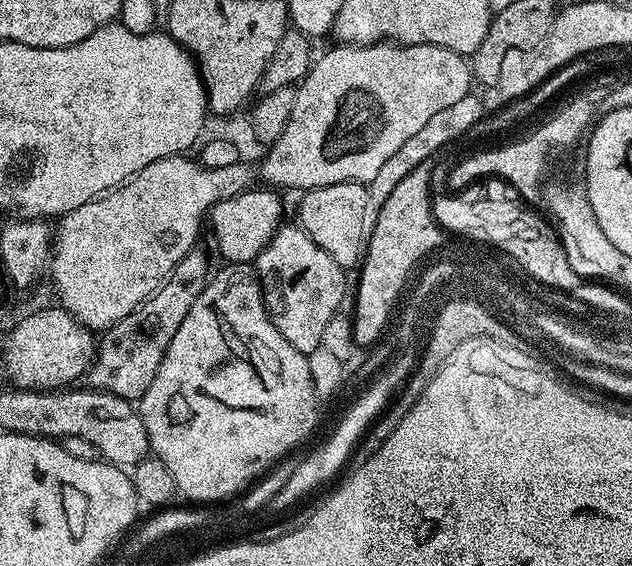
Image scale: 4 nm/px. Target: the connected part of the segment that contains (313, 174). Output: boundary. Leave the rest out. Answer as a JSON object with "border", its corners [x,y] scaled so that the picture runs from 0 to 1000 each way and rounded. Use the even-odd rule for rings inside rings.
{"border":[[[606,74],[603,78],[541,78],[540,81],[528,81],[524,92],[516,92],[509,101],[498,104],[491,115],[491,127],[478,140],[478,147],[470,150],[468,155],[468,187],[462,191],[462,208],[456,208],[456,223],[449,223],[449,237],[443,237],[443,244],[437,244],[434,254],[426,256],[419,263],[421,277],[415,283],[415,304],[411,297],[411,311],[422,318],[422,327],[438,329],[446,332],[472,332],[470,336],[483,336],[486,332],[505,332],[506,329],[525,329],[527,325],[543,325],[552,318],[559,318],[562,325],[579,325],[589,314],[595,314],[595,306],[601,302],[601,293],[608,293],[608,286],[614,286],[614,279],[620,279],[620,272],[627,272],[627,265],[633,265],[633,258],[639,258],[639,251],[646,251],[646,244],[652,244],[652,237],[665,237],[665,230],[671,230],[671,223],[677,223],[677,216],[684,210],[693,196],[704,194],[709,187],[717,187],[720,180],[728,180],[728,173],[745,168],[747,155],[747,120],[741,111],[739,101],[723,99],[715,88],[698,85],[688,78],[627,78],[622,74]]]}

